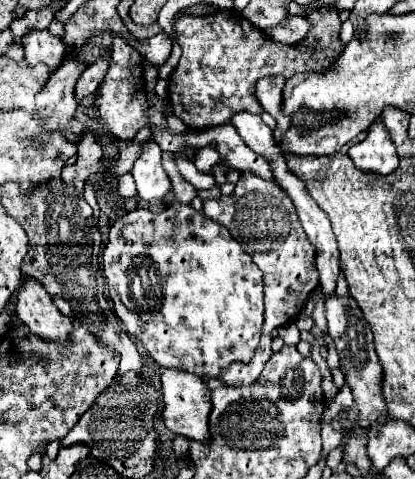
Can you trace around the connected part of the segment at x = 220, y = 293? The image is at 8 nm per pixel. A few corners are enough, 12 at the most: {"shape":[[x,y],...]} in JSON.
{"shape":[[191,205],[109,229],[115,315],[159,365],[251,361],[263,273]]}

